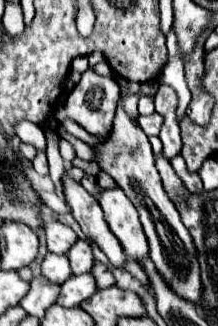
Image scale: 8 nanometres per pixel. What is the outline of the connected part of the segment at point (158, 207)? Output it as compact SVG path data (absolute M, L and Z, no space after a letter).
M122 101L118 105L118 113L114 117L114 131L112 131L110 141L106 141L106 145L96 147L96 151L98 151L98 159L96 159L98 165L116 181L118 187L122 187L126 197L138 209L144 233L148 237L150 257L152 257L156 269L160 271L160 275L180 297L200 305L202 283L200 283L200 267L198 267L192 237L190 237L188 229L182 225L174 203L170 201L170 197L166 195L166 191L162 187L162 179L154 165L154 155L152 155L148 137L128 117L128 113L122 107Z

